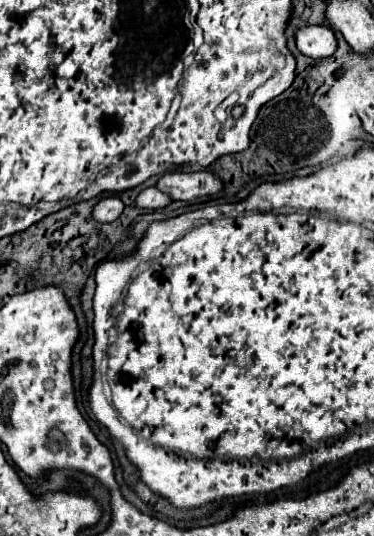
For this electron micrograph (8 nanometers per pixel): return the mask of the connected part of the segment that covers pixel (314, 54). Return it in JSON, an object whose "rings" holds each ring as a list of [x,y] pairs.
{"rings":[[[302,26],[296,30],[296,46],[310,58],[328,58],[336,50],[336,36],[328,26]]]}

